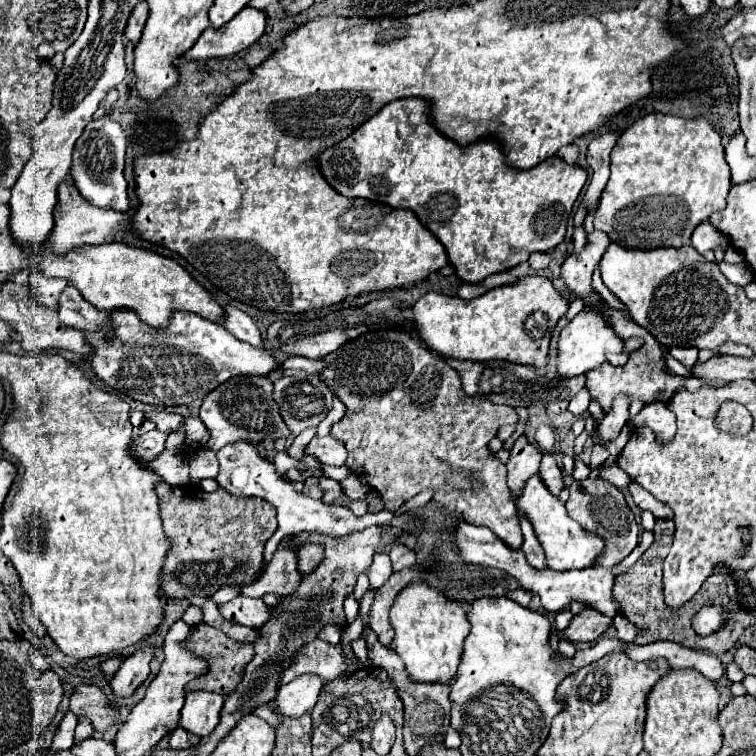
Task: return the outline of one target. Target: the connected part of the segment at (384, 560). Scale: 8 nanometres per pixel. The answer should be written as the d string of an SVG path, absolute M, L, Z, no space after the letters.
M377 553L373 557L373 565L369 567L369 587L375 589L375 587L381 587L389 577L391 577L393 569L391 569L391 561L389 561L389 555L387 553Z

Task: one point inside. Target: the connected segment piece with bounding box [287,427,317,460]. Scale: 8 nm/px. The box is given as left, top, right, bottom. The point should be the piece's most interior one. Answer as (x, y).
(296, 450)

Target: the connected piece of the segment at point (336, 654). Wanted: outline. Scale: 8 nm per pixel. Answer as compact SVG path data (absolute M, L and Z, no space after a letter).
M313 641L309 645L305 645L305 649L301 649L301 653L297 655L295 665L291 665L283 677L281 677L281 685L293 681L295 677L301 677L305 673L309 675L317 675L323 681L333 681L339 673L349 670L347 662L341 651L339 644L333 645L325 643L325 641Z

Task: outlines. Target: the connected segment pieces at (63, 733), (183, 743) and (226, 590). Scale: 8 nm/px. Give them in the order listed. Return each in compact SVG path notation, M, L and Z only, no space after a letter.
M67 711L63 715L63 721L59 723L55 737L53 737L53 745L51 751L61 751L61 749L71 749L73 747L73 733L75 733L75 725L77 725L77 717Z
M181 725L171 733L171 741L169 741L169 745L173 749L187 749L187 747L191 747L195 743L199 743L199 737L189 733L189 731L185 731Z
M227 585L227 587L223 587L223 589L219 589L215 595L213 595L213 599L217 601L217 603L227 603L227 601L231 601L231 599L235 599L237 595L241 595L241 585Z

